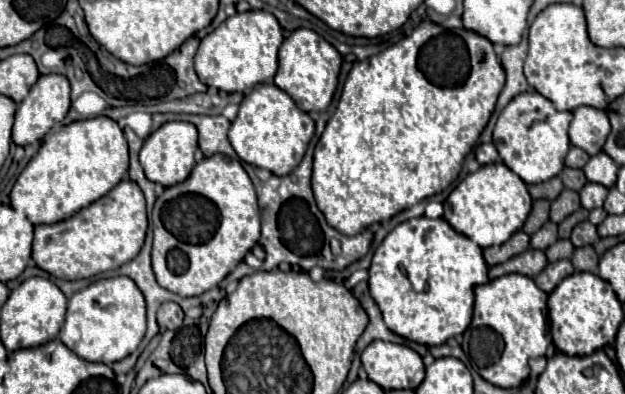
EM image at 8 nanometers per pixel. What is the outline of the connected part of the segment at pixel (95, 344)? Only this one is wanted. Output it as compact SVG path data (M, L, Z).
M130 277L100 279L68 299L66 321L60 329L60 341L86 361L112 365L134 353L146 333L146 303L142 291Z

